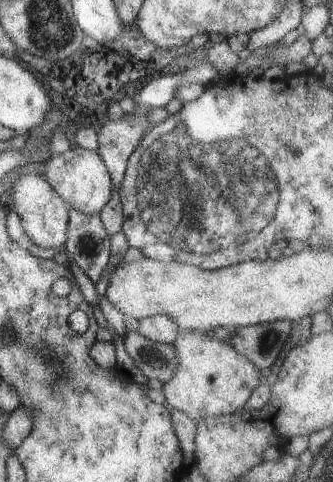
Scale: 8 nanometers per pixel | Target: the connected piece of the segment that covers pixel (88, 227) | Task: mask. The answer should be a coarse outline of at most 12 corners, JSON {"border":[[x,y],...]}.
{"border":[[70,207],[65,249],[96,286],[111,257],[99,213]]}

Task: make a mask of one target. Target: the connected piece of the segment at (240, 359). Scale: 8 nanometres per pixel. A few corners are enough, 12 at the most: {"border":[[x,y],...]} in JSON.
{"border":[[208,332],[173,342],[163,386],[198,422],[242,409],[266,373]]}

